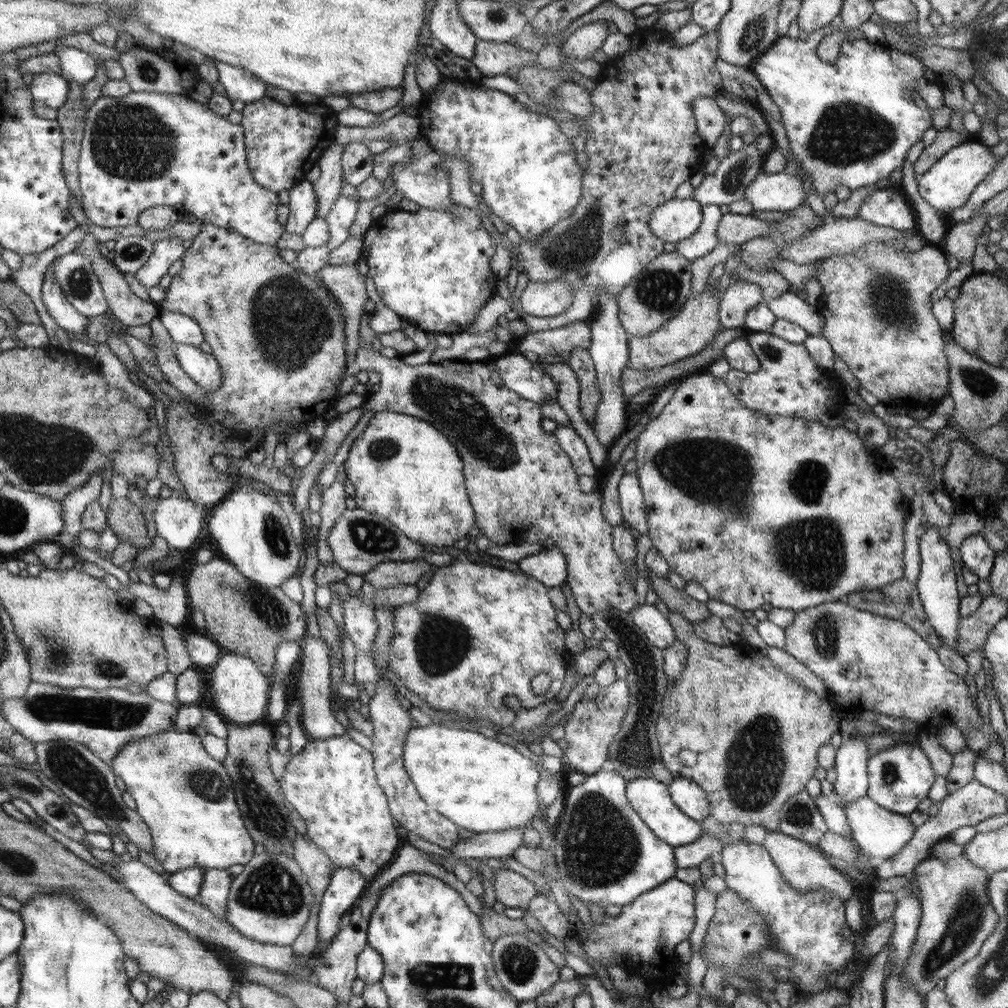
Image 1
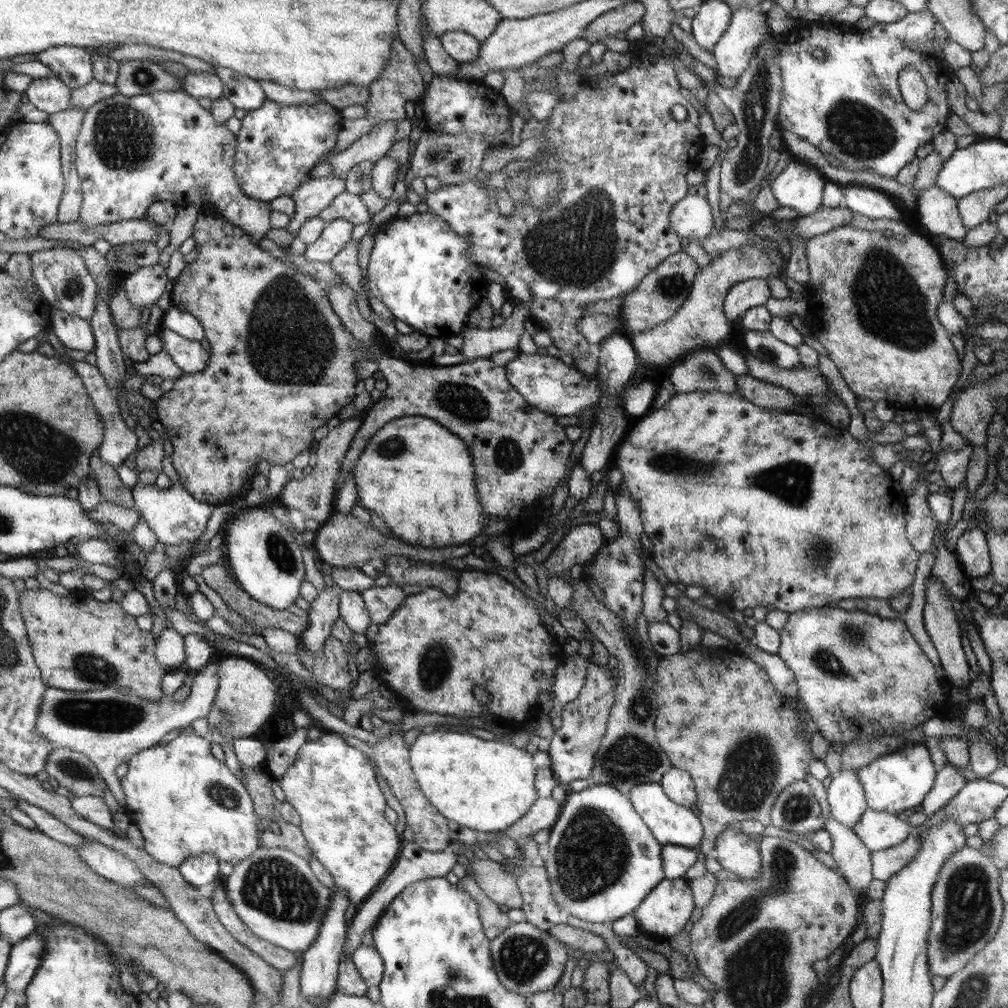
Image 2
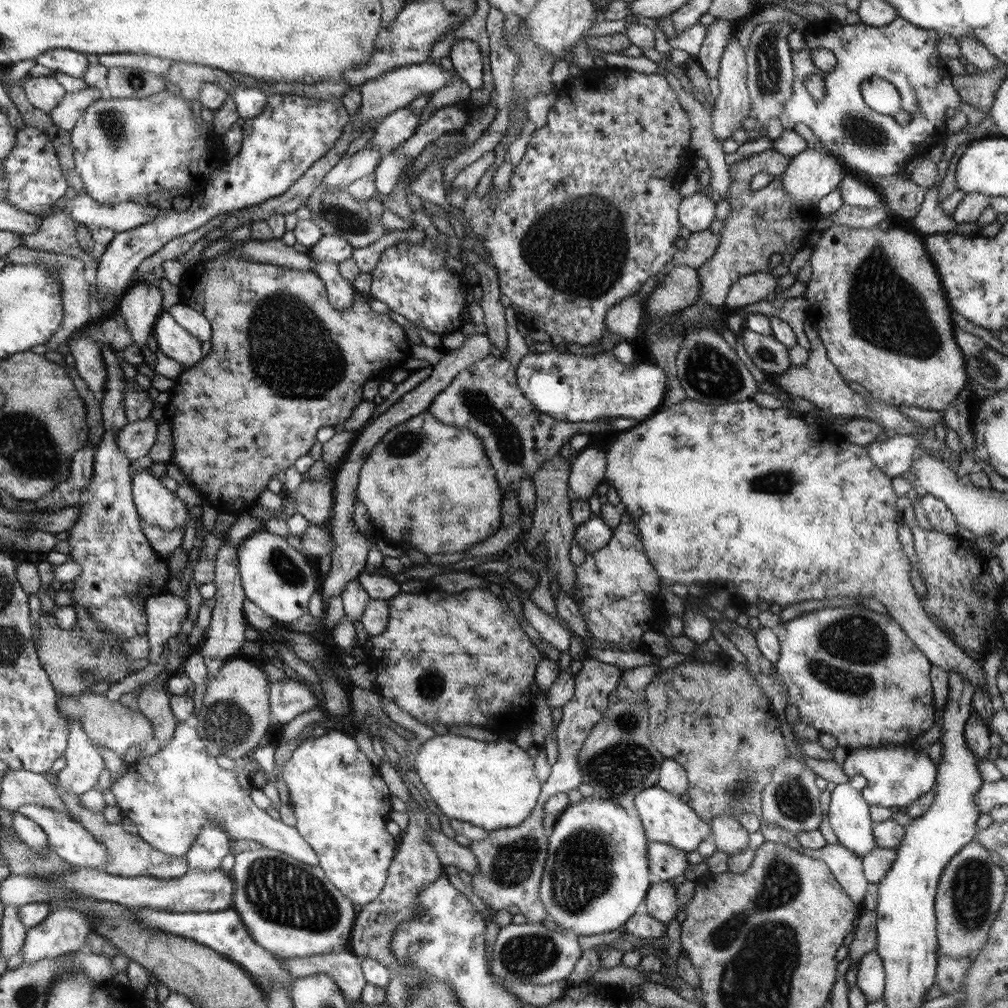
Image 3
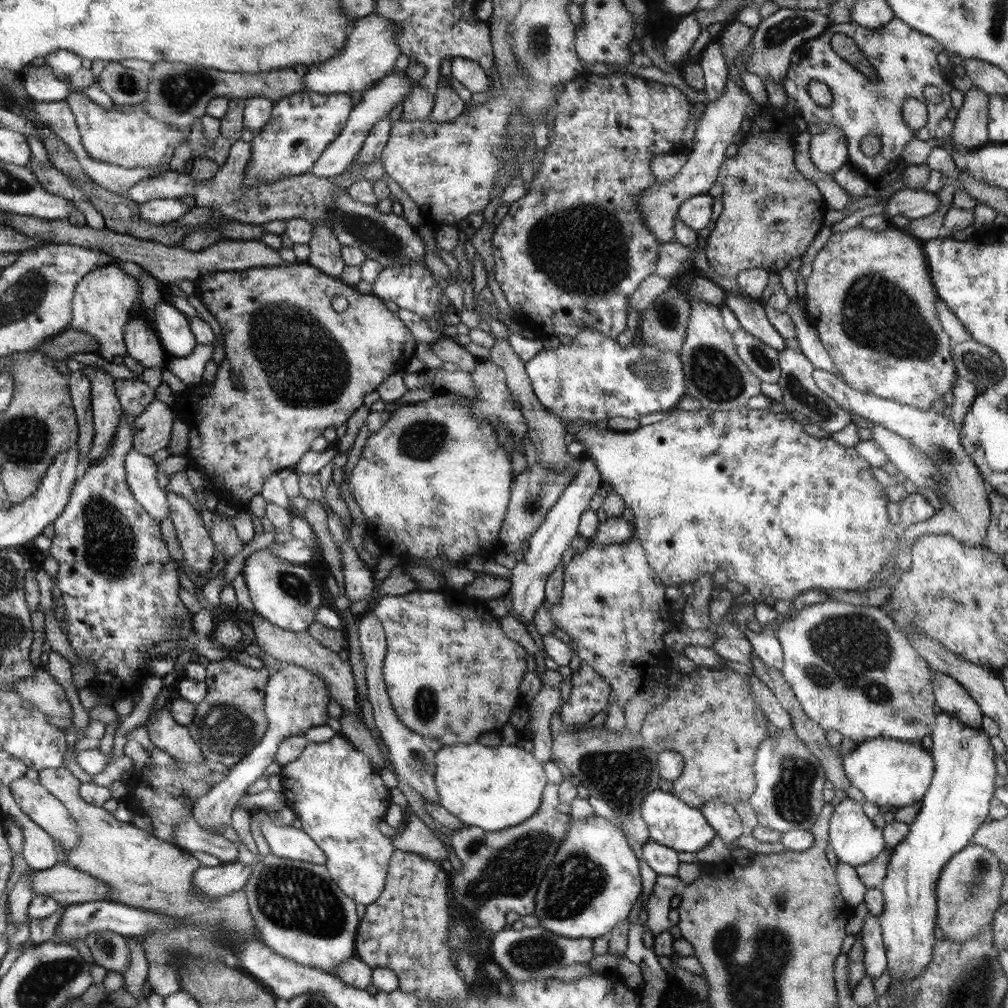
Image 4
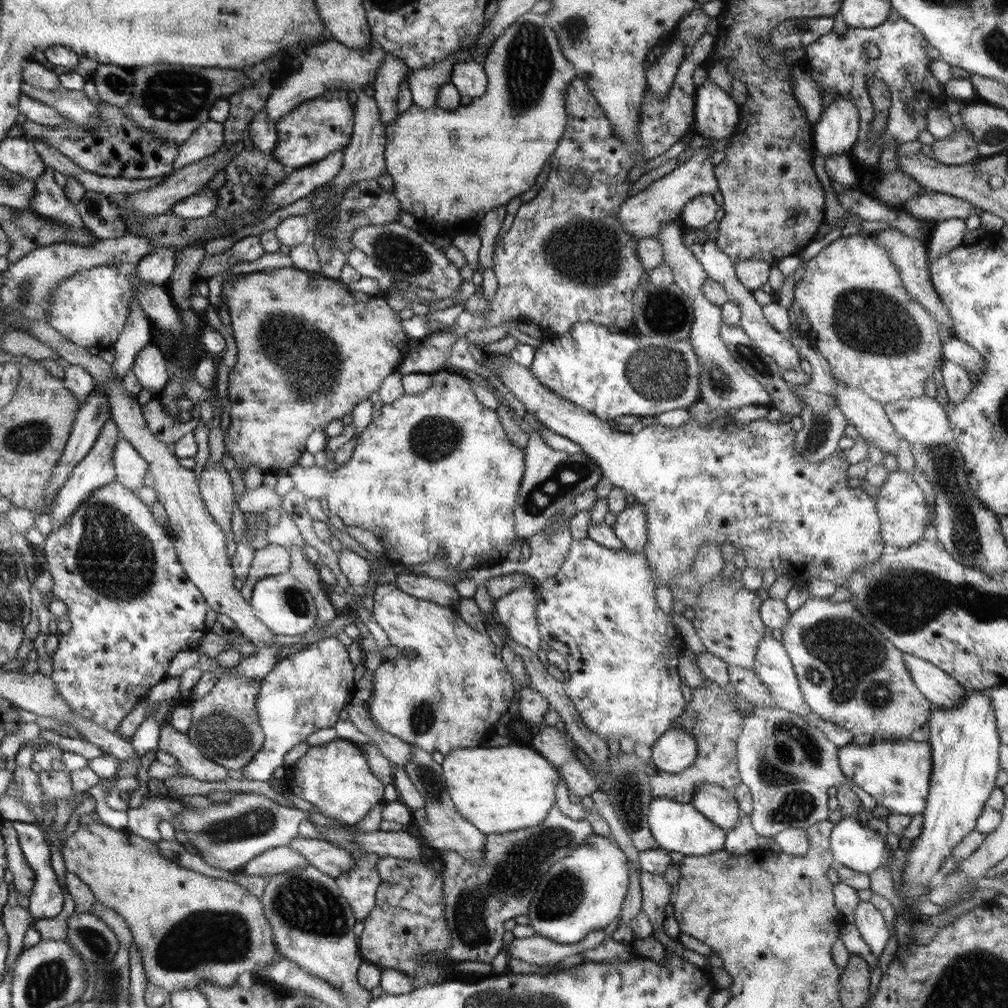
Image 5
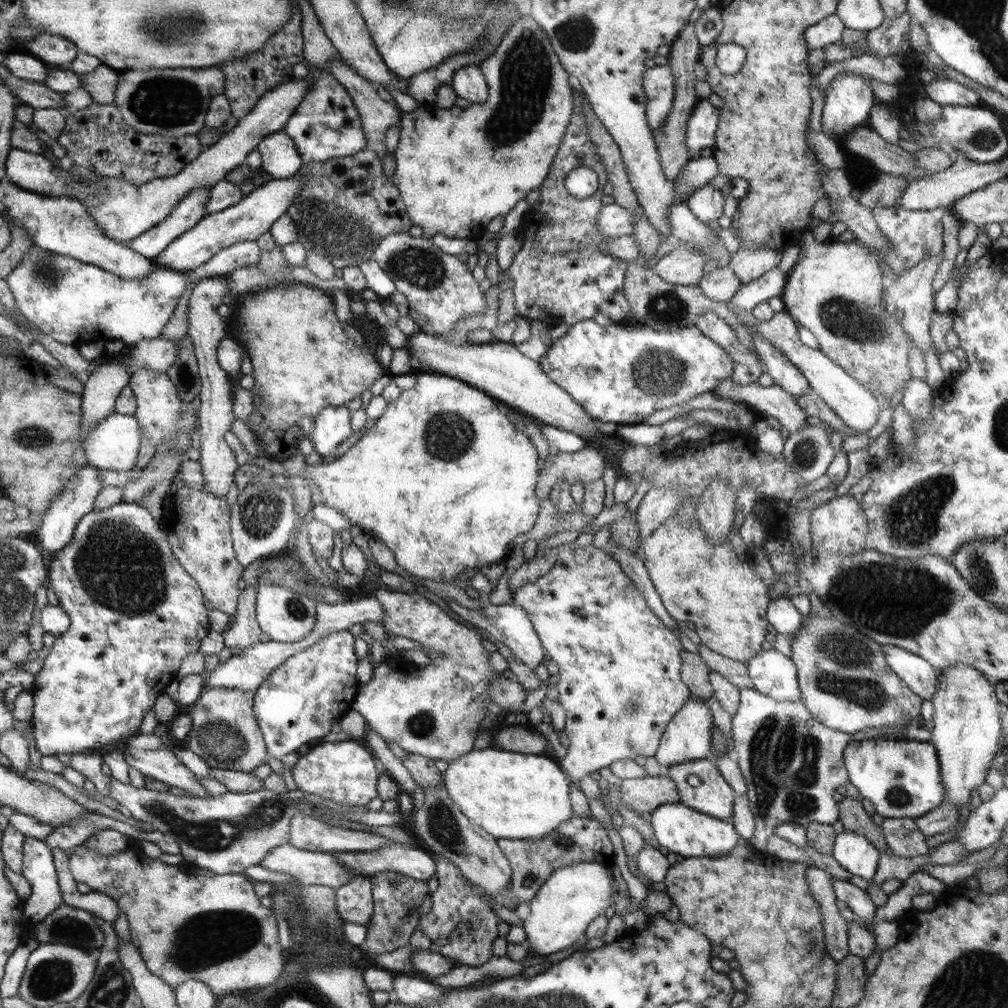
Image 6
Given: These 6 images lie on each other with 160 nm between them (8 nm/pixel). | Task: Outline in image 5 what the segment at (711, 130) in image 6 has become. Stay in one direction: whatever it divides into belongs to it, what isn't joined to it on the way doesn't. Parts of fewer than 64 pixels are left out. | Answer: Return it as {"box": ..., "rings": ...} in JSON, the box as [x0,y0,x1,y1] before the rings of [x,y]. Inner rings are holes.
{"box":[694,80,740,138],"rings":[[[707,80],[695,91],[694,118],[696,134],[703,138],[730,138],[740,120],[740,106]]]}

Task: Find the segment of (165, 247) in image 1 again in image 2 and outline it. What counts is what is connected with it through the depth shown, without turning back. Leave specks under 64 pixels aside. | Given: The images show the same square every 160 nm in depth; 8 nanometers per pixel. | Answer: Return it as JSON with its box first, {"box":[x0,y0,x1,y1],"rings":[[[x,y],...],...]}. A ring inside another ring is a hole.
{"box":[122,263,166,307],"rings":[[[156,263],[154,266],[138,267],[133,273],[126,274],[122,279],[128,298],[138,307],[157,302],[166,295],[166,270]]]}

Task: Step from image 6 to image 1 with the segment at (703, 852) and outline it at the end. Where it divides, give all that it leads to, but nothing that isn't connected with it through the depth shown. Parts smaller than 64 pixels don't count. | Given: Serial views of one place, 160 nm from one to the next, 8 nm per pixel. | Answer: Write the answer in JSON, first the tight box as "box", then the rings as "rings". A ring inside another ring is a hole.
{"box":[626,778,703,846],"rings":[[[635,778],[627,781],[626,796],[630,806],[639,814],[654,834],[670,846],[684,846],[696,842],[703,833],[700,823],[686,816],[670,798],[668,785],[655,778]]]}

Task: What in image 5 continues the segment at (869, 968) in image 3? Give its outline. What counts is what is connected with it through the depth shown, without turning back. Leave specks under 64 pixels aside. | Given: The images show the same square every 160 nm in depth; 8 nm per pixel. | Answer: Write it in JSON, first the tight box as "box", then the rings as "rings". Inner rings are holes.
{"box":[853,900,890,957],"rings":[[[862,900],[854,912],[853,924],[858,928],[874,957],[879,957],[890,940],[890,930],[888,930],[885,918],[872,903],[862,902]]]}

